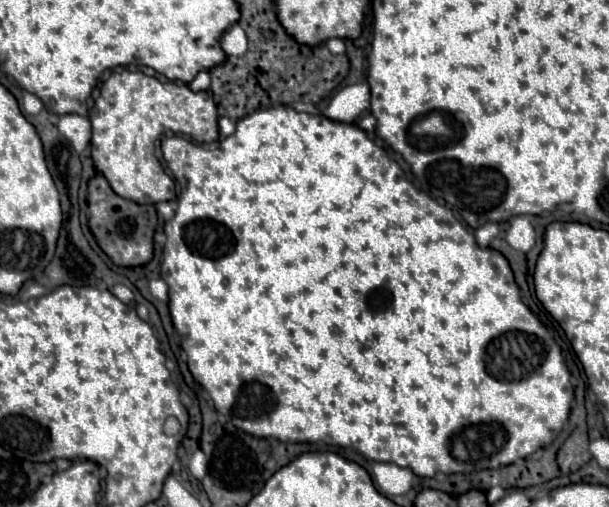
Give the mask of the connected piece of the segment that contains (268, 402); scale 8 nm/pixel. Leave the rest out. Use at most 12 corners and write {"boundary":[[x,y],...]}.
{"boundary":[[358,126],[162,138],[188,370],[252,436],[416,476],[574,390]]}

